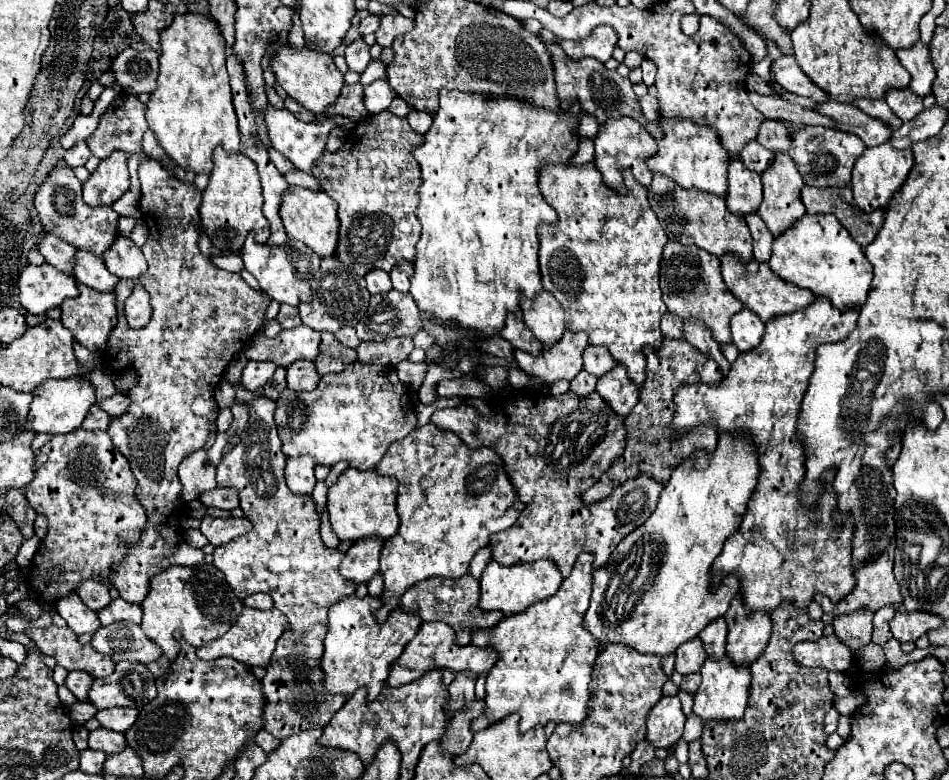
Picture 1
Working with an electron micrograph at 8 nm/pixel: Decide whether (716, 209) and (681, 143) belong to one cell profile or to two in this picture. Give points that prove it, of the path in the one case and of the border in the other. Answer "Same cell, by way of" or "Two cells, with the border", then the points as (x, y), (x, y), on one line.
Two cells, with the border (653, 174), (662, 174), (669, 177), (669, 180), (674, 181), (682, 189), (699, 189), (699, 192), (714, 193), (718, 197), (725, 198)

